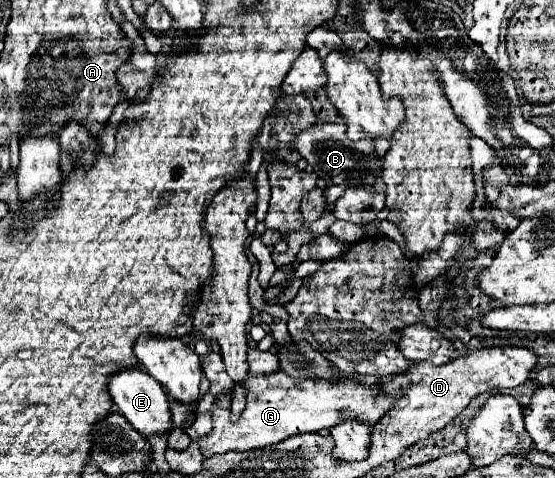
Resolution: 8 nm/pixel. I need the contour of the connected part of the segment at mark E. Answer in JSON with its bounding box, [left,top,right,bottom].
[108,365,172,437]

